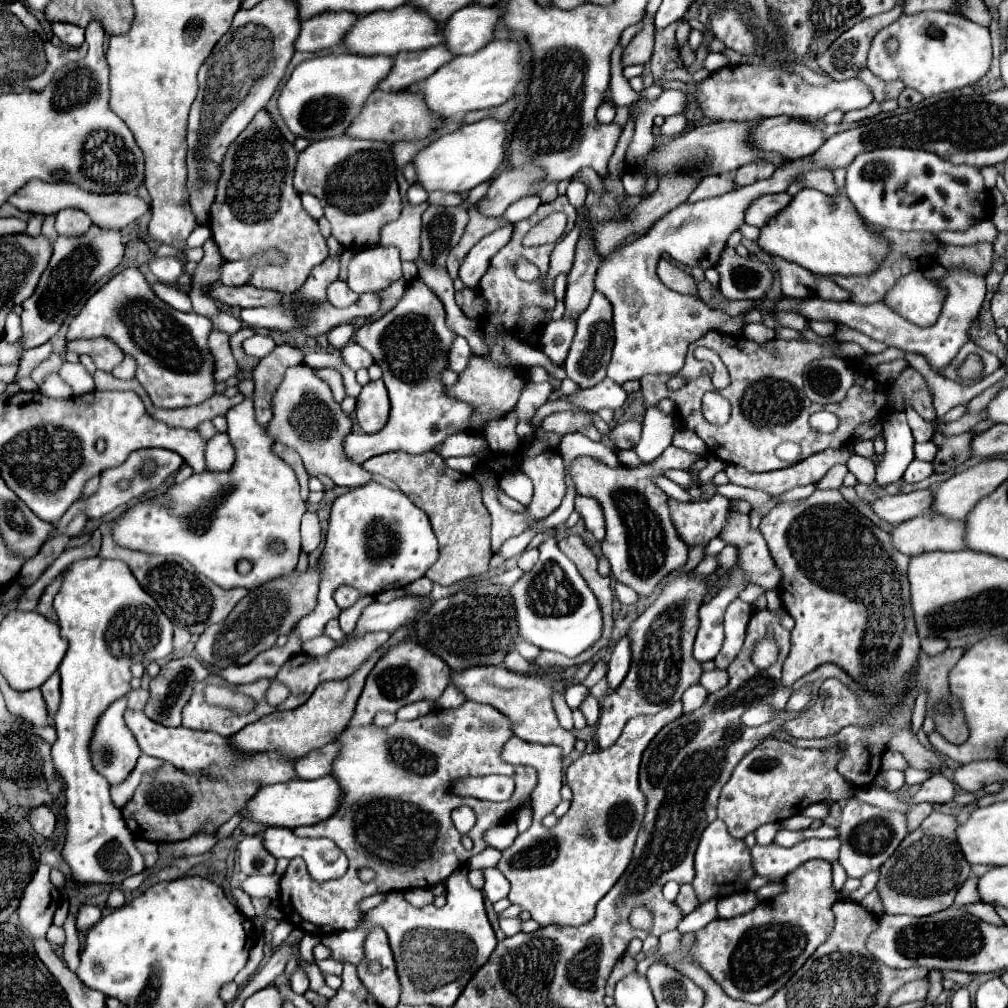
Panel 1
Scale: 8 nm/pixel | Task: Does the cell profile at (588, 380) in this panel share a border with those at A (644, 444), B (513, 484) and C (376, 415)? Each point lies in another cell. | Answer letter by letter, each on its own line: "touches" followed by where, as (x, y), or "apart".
A: apart
B: apart
C: apart

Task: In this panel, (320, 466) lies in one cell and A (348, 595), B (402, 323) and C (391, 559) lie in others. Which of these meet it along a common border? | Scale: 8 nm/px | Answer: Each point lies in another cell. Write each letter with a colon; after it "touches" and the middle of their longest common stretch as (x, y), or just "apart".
A: apart
B: touches (348, 454)
C: touches (358, 486)

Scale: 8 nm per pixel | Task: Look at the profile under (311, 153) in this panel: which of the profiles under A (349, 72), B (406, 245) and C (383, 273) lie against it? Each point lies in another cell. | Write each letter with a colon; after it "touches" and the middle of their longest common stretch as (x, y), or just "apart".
A: touches (326, 138)
B: touches (390, 222)
C: touches (367, 247)

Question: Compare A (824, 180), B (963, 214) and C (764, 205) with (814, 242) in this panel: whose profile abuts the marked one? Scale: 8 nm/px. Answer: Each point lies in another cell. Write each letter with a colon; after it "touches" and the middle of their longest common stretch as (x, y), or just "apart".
A: touches (818, 191)
B: touches (856, 210)
C: touches (776, 212)

